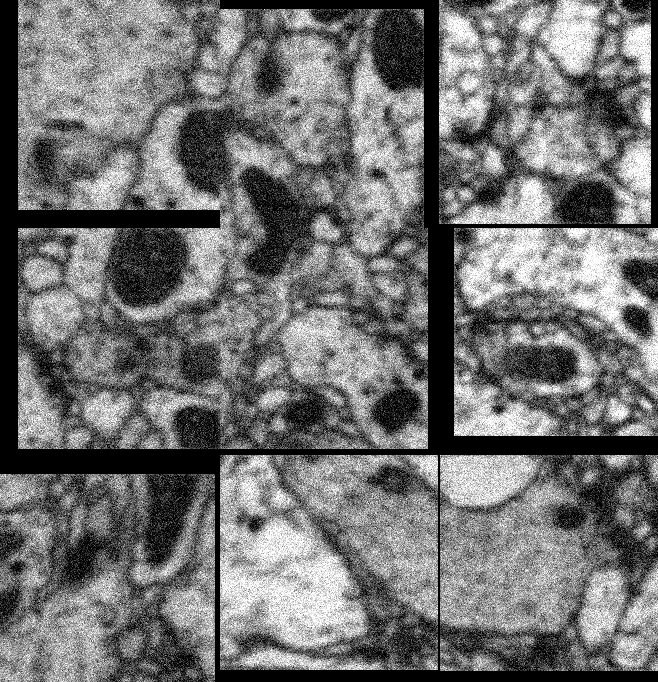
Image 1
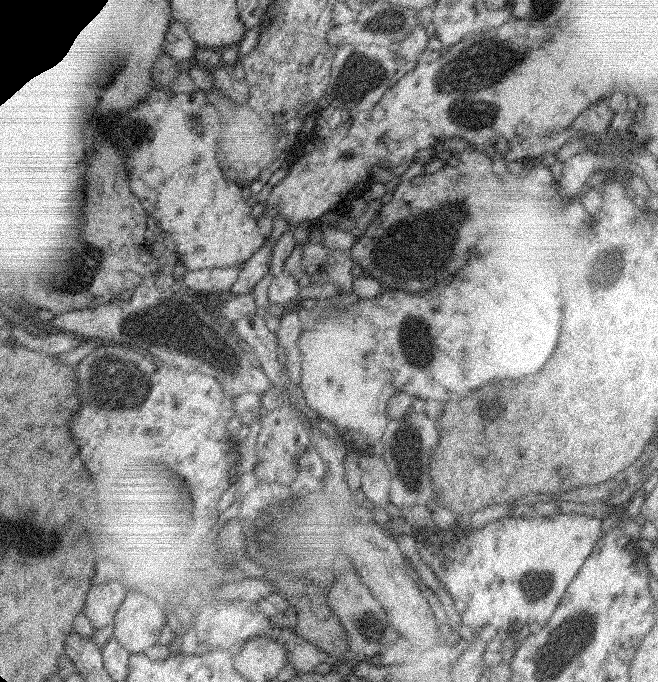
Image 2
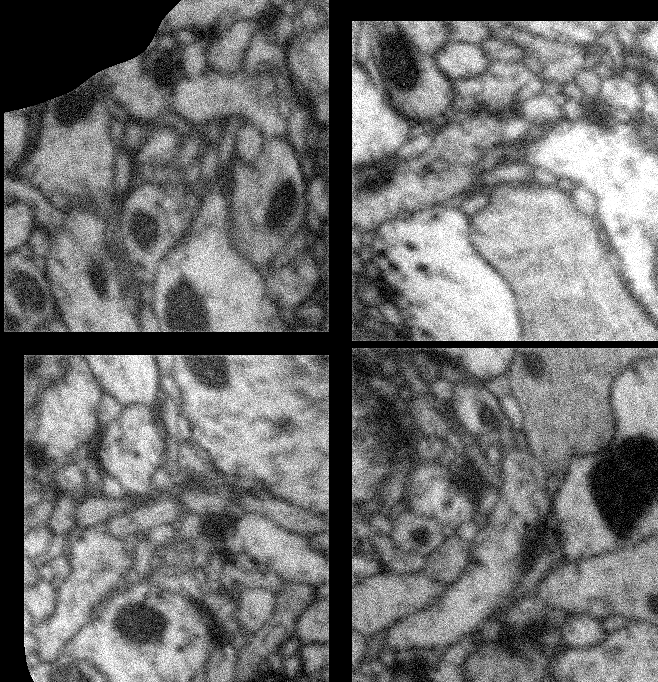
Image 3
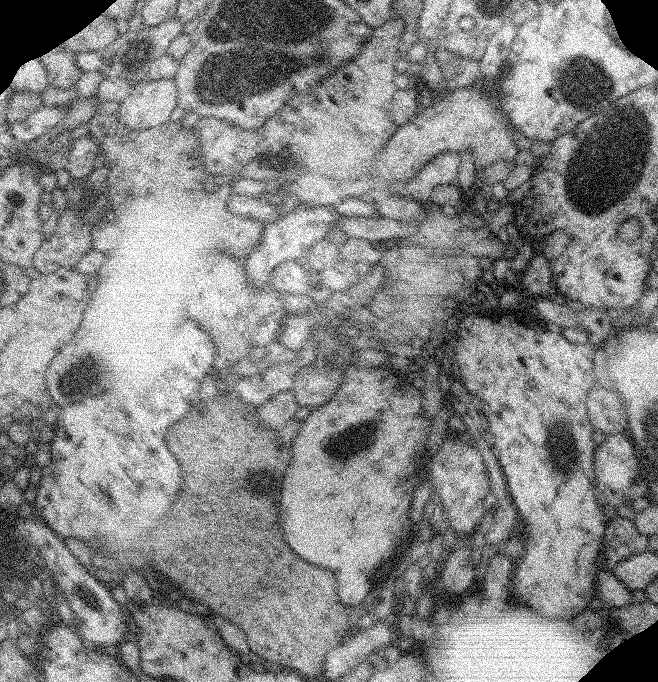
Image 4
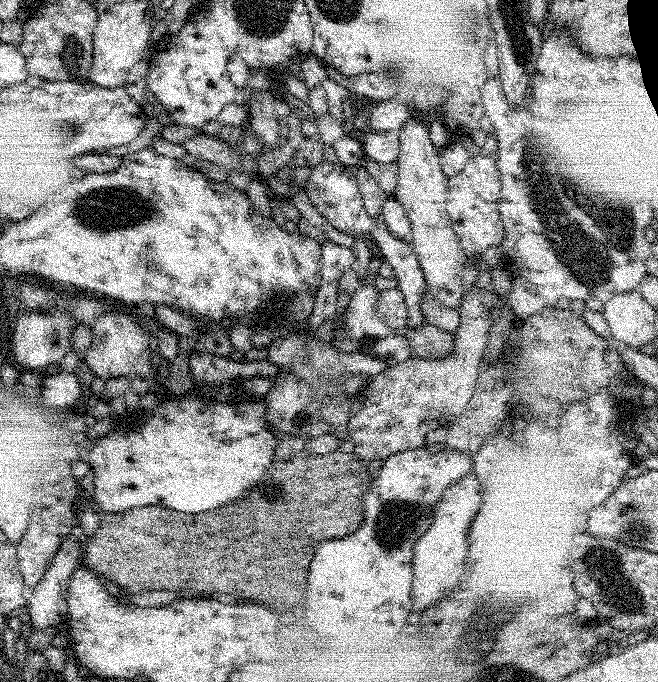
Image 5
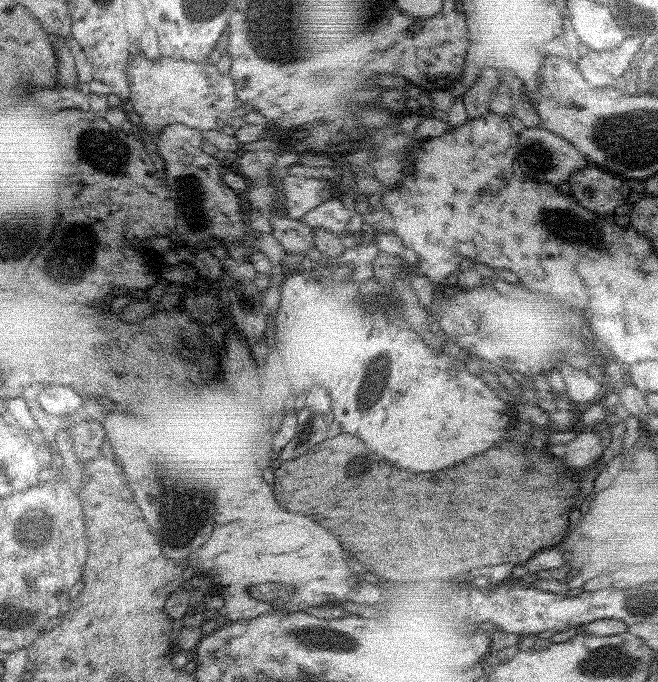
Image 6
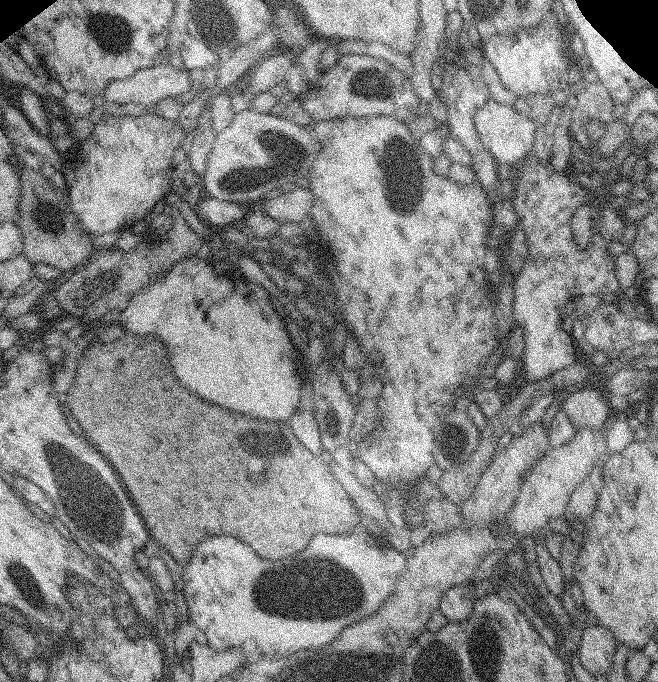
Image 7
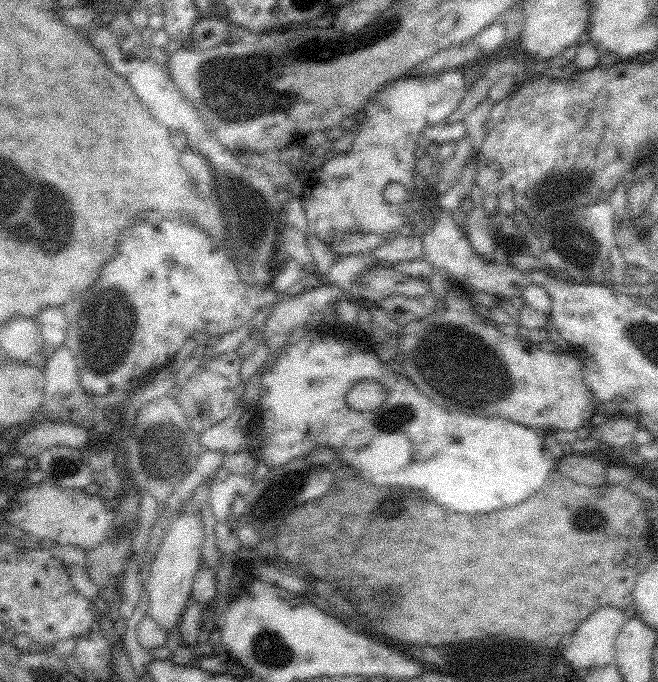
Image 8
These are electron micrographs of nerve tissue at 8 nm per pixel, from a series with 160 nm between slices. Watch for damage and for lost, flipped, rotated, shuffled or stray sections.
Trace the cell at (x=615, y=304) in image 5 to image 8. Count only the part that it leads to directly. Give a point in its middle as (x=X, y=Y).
(x=10, y=395)

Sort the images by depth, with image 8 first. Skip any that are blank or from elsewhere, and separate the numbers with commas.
8, 2, 1, 6, 4, 5, 3, 7

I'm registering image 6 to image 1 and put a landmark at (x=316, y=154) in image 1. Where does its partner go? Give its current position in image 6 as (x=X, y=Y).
(x=219, y=128)

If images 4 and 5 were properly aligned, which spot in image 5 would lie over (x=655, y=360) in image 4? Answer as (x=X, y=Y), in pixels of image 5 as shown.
(x=84, y=107)

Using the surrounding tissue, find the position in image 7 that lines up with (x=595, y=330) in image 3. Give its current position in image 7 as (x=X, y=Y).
(x=171, y=472)

